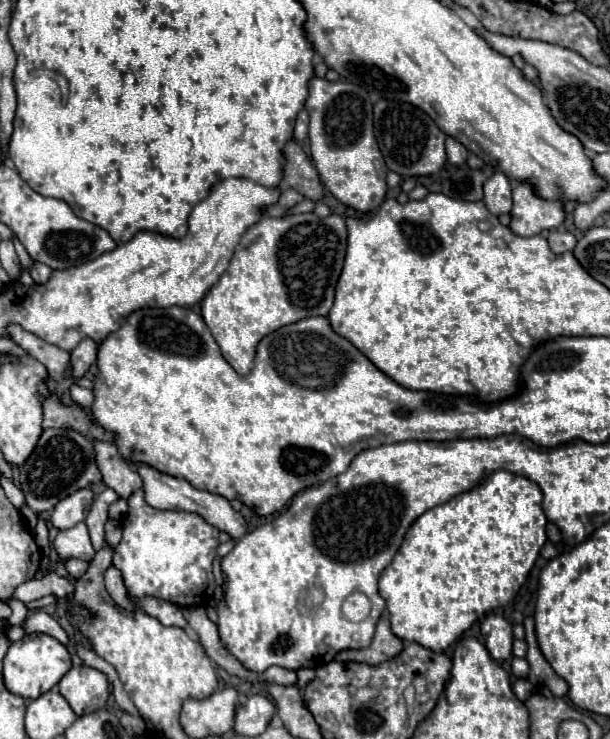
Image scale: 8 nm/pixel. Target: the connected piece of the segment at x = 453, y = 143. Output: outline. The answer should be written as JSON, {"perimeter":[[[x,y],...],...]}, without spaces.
{"perimeter":[[[447,136],[445,146],[447,146],[447,158],[449,158],[449,162],[451,162],[453,166],[461,166],[461,164],[467,160],[469,150],[467,150],[459,140]]]}

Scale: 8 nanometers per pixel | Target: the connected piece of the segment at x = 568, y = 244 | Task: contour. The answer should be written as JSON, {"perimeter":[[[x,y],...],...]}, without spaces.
{"perimeter":[[[551,230],[547,240],[549,240],[549,246],[555,254],[563,254],[567,250],[573,250],[577,244],[577,240],[571,232],[559,232],[559,230]]]}

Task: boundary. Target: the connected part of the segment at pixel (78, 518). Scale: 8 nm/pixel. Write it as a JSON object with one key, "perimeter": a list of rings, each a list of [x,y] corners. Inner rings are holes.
{"perimeter":[[[83,488],[67,498],[63,498],[51,514],[51,524],[59,530],[73,528],[75,524],[83,522],[89,514],[89,506],[93,502],[93,492],[89,488]]]}

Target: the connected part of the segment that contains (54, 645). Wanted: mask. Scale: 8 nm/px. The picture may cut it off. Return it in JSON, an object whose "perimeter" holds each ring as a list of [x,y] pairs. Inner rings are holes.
{"perimeter":[[[27,634],[19,642],[13,642],[9,646],[3,660],[3,680],[11,694],[17,694],[25,700],[35,700],[41,694],[55,688],[69,668],[71,668],[69,652],[59,640],[47,634]]]}

